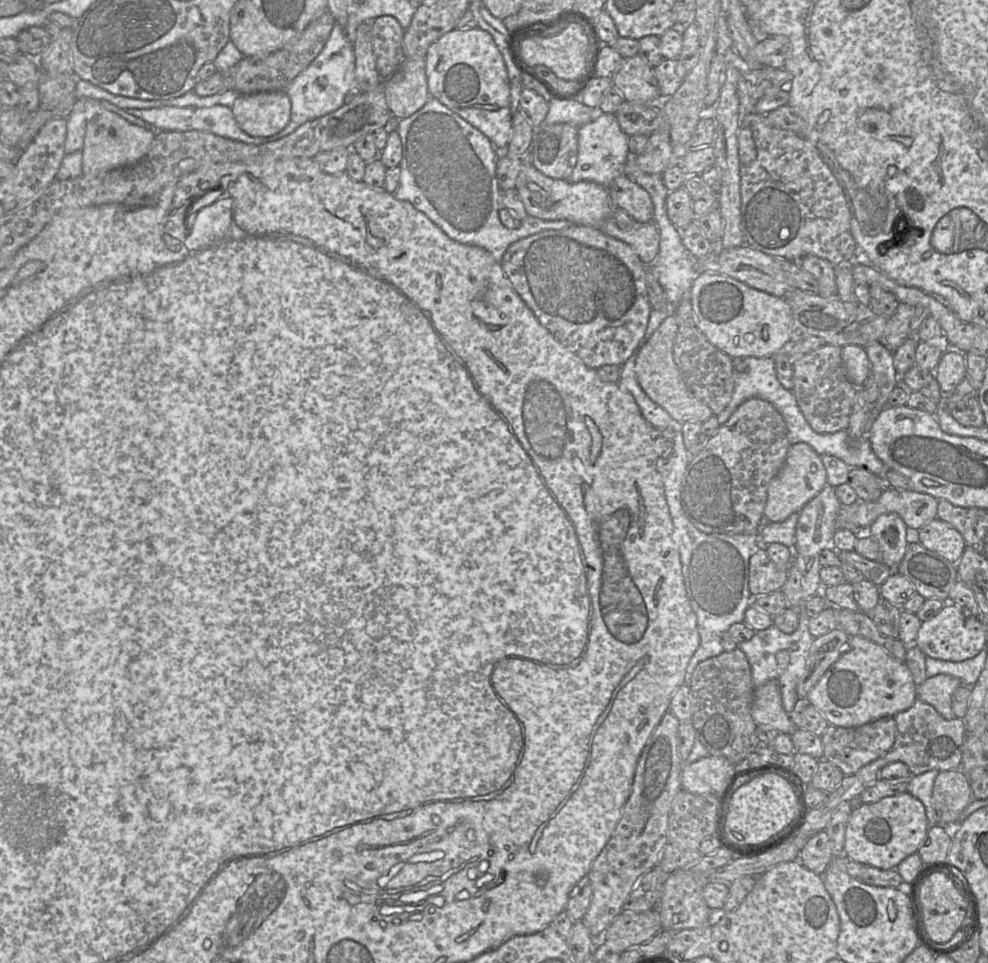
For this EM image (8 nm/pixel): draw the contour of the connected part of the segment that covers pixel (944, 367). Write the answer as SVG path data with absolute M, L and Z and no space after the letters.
M948 349L941 356L934 374L943 394L950 393L966 377L965 354Z

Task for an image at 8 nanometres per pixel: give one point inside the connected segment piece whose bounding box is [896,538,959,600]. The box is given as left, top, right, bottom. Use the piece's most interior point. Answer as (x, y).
(933, 576)

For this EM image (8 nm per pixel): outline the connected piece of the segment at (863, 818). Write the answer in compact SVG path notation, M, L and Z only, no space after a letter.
M909 792L887 796L877 802L855 807L849 817L844 854L863 865L889 870L917 853L929 830L924 804Z

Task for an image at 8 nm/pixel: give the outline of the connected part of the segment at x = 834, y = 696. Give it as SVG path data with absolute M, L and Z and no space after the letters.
M850 636L845 651L827 669L807 695L830 725L858 727L882 717L895 717L910 708L917 699L918 687L905 661L899 661L881 645L861 636Z

